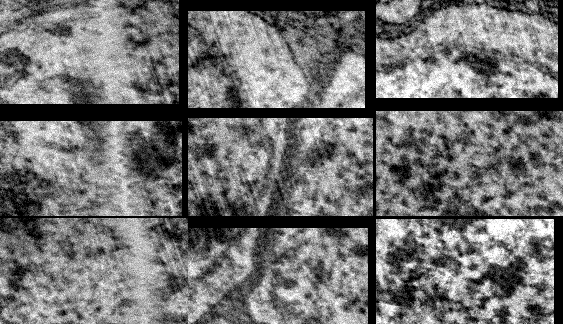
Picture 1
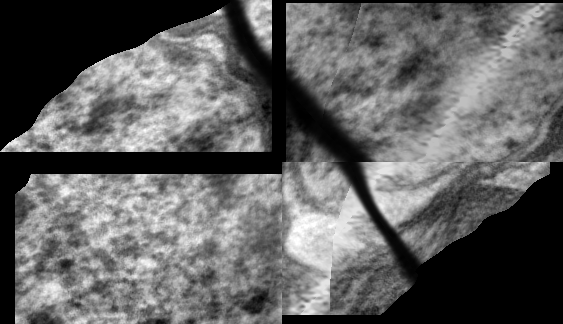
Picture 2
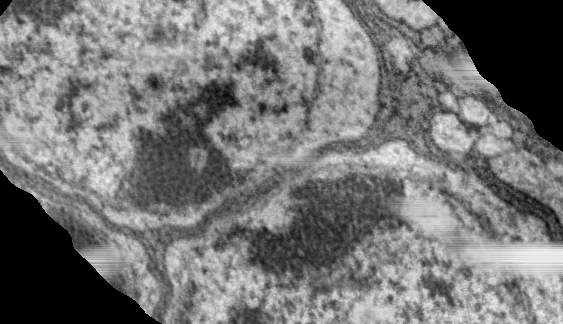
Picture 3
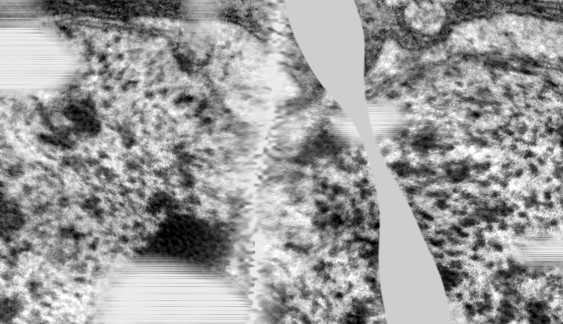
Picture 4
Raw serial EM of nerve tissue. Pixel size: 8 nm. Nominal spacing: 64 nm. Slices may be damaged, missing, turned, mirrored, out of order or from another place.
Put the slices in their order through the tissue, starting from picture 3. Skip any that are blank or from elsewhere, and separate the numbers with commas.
3, 2, 4, 1

